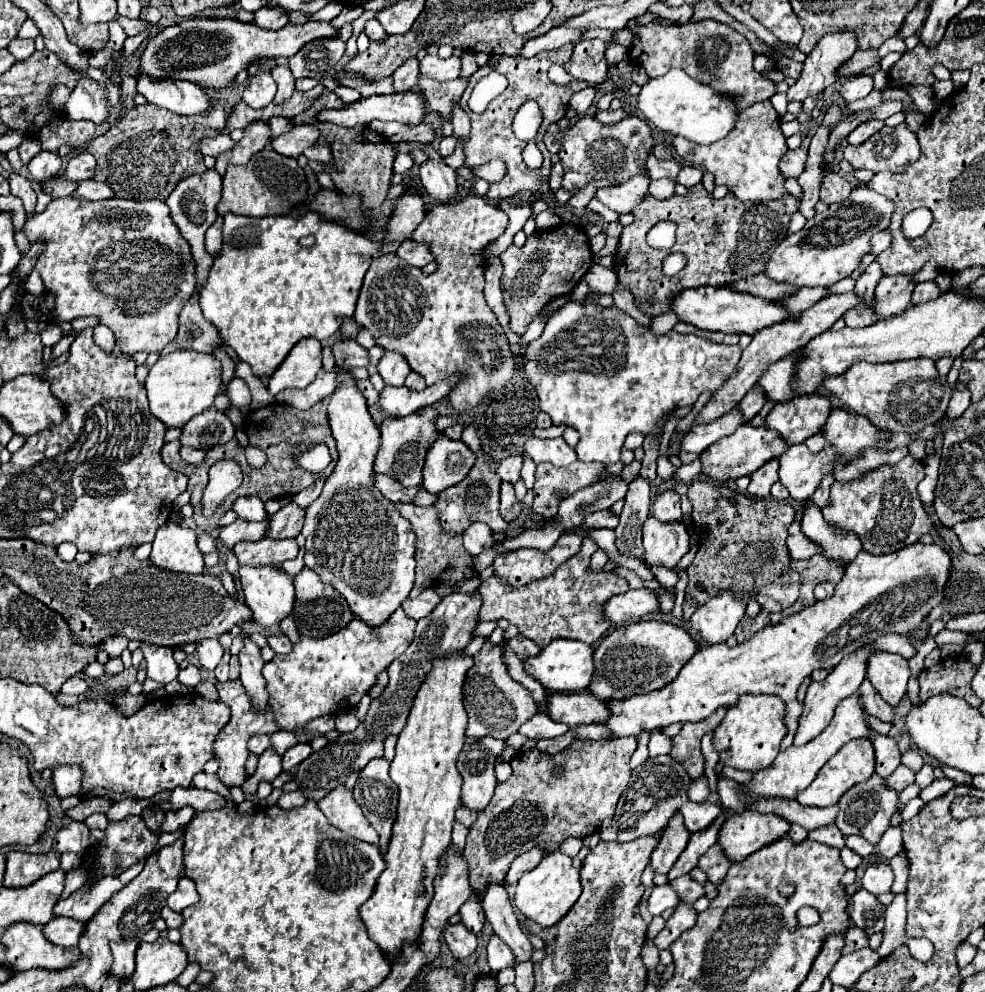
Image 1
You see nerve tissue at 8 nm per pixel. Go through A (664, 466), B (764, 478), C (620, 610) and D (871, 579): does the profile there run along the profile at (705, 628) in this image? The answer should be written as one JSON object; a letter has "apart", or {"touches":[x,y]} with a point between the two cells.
{"A":"apart","B":"apart","C":"apart","D":{"touches":[717,643]}}

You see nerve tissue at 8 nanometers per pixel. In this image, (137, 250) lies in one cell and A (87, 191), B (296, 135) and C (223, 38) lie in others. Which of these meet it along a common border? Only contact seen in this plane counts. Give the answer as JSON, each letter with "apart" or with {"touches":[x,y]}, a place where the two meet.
{"A":{"touches":[91,199]},"B":"apart","C":"apart"}

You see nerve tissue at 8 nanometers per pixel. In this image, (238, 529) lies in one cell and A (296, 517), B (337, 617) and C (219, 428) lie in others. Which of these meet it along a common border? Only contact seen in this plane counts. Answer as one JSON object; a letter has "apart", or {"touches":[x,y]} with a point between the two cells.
{"A":{"touches":[267,526]},"B":"apart","C":"apart"}

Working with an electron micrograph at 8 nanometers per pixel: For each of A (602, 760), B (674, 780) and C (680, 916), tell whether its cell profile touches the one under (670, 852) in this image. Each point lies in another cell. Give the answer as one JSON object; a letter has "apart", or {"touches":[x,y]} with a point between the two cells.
{"A":"apart","B":{"touches":[667,821]},"C":"apart"}

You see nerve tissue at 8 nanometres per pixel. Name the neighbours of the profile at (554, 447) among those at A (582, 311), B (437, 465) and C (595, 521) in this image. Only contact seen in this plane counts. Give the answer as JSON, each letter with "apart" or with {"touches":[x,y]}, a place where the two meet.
{"A":{"touches":[575,453]},"B":"apart","C":"apart"}

